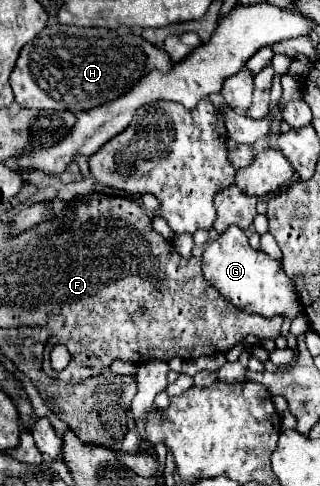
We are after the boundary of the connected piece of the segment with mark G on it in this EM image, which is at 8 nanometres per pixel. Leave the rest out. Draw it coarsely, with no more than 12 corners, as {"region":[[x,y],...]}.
{"region":[[237,225],[209,241],[203,279],[247,313],[301,315],[279,261]]}

